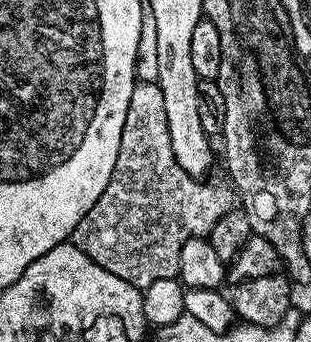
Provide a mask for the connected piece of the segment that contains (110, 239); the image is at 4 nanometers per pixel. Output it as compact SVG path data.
M136 83L133 98L129 98L129 110L125 114L125 126L121 130L117 166L113 166L109 186L101 190L101 198L93 202L93 210L89 210L89 214L85 214L81 222L77 222L69 237L70 243L75 244L77 250L81 250L89 258L93 258L97 266L109 270L109 274L117 274L117 278L129 282L134 288L148 288L161 278L176 279L179 275L181 248L185 246L185 242L210 237L213 226L217 226L224 214L237 204L234 187L210 188L203 183L207 182L188 176L173 154L163 95L158 83Z

